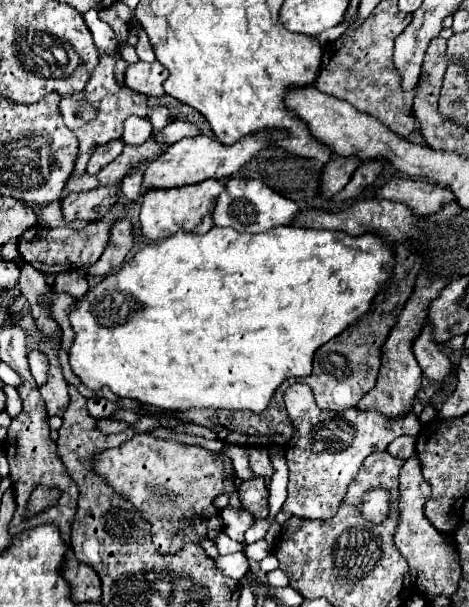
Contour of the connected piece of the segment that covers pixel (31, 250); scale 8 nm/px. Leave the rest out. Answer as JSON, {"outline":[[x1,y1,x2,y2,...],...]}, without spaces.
{"outline":[[112,207,100,221,94,221,92,225,76,231,70,227,58,227,58,229,44,229,36,225,34,229,28,229,24,237,18,237,18,251,20,257,30,263,34,269,38,269,44,275,56,275,62,271,68,271,70,267,78,269,82,265,90,265,100,257,108,243,108,229,116,219,122,219,126,213,126,207]]}

